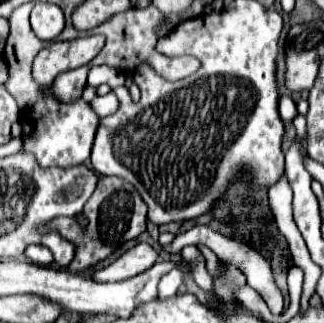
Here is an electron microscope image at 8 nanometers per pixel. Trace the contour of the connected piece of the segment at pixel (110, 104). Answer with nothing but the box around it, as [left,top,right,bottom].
[90,91,120,117]

